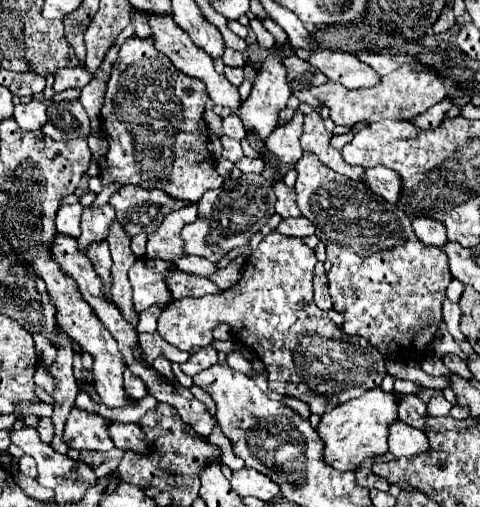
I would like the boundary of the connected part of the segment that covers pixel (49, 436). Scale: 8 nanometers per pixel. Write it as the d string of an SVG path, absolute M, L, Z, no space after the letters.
M41 418L41 420L39 420L39 426L37 426L37 432L41 434L41 440L43 440L45 444L49 444L49 442L55 438L53 420L51 420L51 418Z

